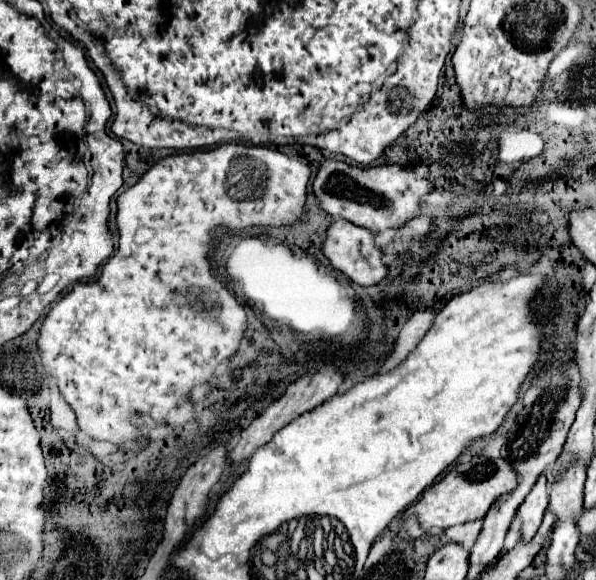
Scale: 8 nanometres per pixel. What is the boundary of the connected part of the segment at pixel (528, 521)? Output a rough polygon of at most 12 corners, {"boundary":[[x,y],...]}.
{"boundary":[[541,475],[521,503],[521,537],[529,541],[549,505],[547,477]]}

